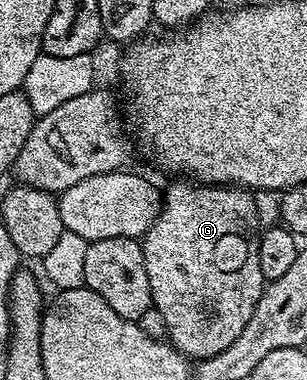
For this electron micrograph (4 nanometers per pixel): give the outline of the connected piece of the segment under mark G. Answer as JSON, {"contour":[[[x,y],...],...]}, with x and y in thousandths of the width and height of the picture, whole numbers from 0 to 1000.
{"contour":[[[580,471],[580,484],[564,484],[531,505],[524,532],[524,558],[511,566],[508,584],[482,600],[459,632],[466,658],[466,689],[479,689],[479,742],[492,742],[492,784],[498,808],[531,826],[537,871],[547,903],[560,905],[593,937],[619,950],[671,947],[752,911],[779,879],[792,879],[792,858],[818,847],[818,826],[831,826],[831,805],[850,782],[850,766],[866,753],[857,732],[857,711],[844,711],[844,597],[837,600],[837,547],[824,539],[821,503],[775,495],[769,489],[723,489],[717,484],[661,484],[651,479],[619,479],[612,471]]]}

